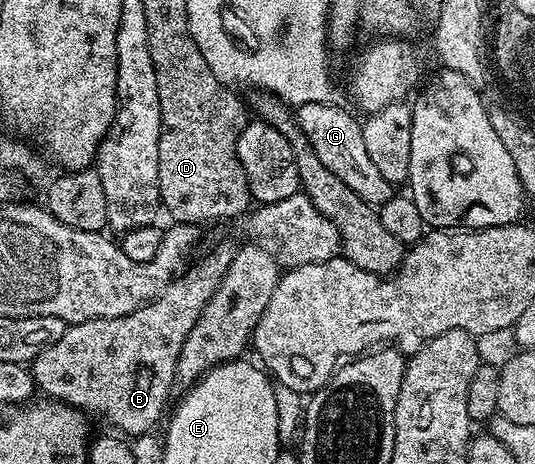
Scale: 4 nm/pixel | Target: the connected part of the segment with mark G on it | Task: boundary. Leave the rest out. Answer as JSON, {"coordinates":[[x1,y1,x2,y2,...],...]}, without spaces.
{"coordinates":[[311,102,310,104,300,105,296,109,295,119,297,125,307,134,307,140,311,142,311,148,315,154,319,154,319,160,331,174,339,174,363,202,380,206,386,204,395,194,395,186,379,174,379,169,375,167,375,162,371,162,370,156,367,155,367,145,363,142,363,130,361,129,362,121,356,120,351,113,345,108,340,108,340,103,320,104]]}

